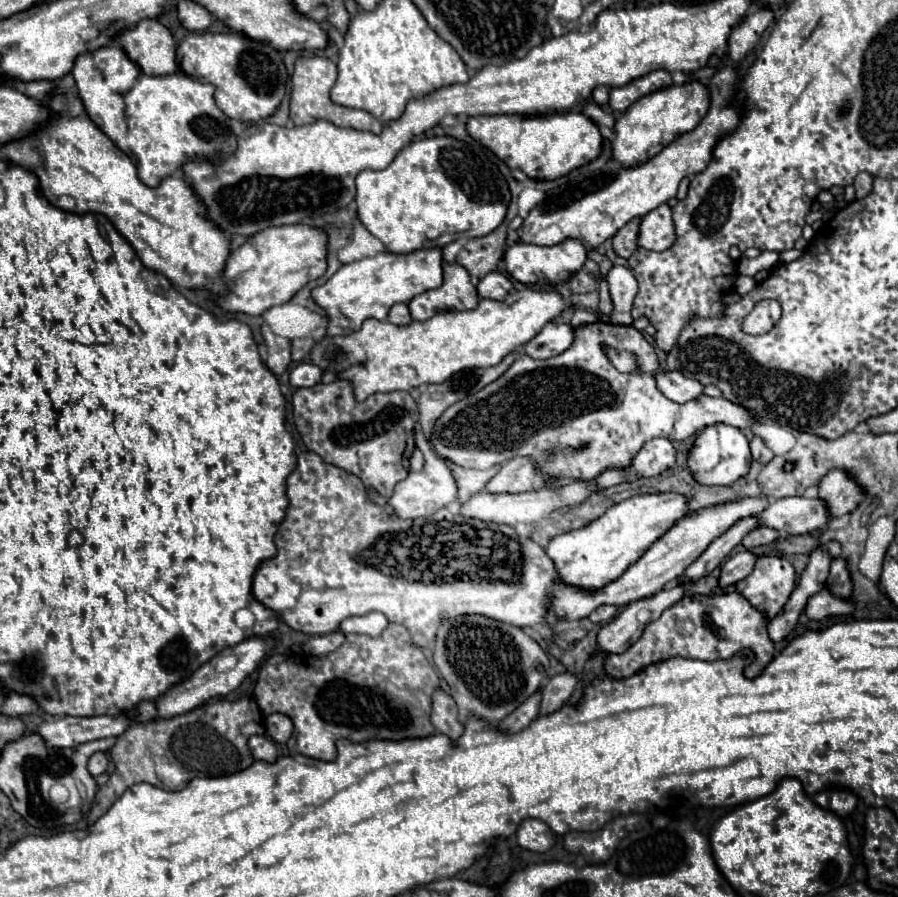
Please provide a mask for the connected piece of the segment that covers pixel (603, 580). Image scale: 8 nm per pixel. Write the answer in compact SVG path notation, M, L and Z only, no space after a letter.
M652 493L636 495L618 505L612 505L602 517L588 523L582 529L554 537L546 553L554 561L560 579L580 589L600 589L618 579L632 563L636 563L644 551L660 539L674 523L688 517L690 497L682 493Z

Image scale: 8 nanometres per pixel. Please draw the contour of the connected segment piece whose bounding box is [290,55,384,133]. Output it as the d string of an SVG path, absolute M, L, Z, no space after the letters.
M312 55L312 57L300 57L296 61L296 69L292 75L292 95L290 95L290 119L296 125L308 125L318 119L326 119L338 127L352 127L358 131L370 131L370 133L380 133L384 125L372 117L368 111L362 109L350 109L332 103L330 99L330 89L336 81L336 65L328 57Z

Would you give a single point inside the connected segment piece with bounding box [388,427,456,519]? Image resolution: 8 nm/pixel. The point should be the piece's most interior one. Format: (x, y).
(421, 494)

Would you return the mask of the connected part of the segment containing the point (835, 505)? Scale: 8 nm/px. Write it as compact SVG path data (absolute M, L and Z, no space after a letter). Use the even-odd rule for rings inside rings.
M832 469L826 473L818 485L818 491L818 497L826 501L828 511L834 517L854 511L866 497L866 491L844 469Z

